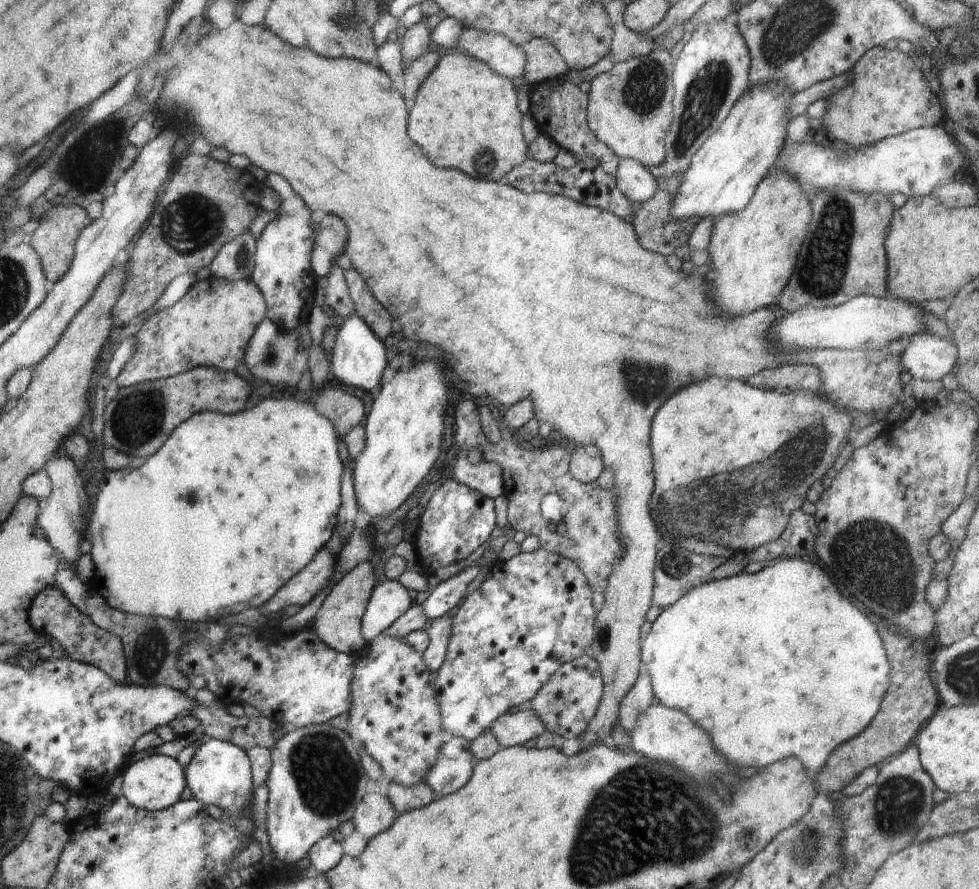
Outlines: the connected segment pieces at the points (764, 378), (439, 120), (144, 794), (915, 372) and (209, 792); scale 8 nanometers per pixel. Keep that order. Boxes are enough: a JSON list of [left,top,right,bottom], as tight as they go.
[[746,363,820,392],[408,52,530,180],[121,754,186,811],[902,330,958,380],[187,739,252,816]]

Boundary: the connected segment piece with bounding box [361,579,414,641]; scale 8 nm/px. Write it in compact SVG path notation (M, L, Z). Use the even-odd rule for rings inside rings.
M398 580L377 583L361 620L366 640L386 632L414 603L411 593Z

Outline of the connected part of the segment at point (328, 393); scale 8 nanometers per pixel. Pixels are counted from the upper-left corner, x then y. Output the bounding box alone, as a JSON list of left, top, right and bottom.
[313,386,366,440]

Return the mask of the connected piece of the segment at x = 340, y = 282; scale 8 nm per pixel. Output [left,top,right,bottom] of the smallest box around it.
[325,253,355,317]

